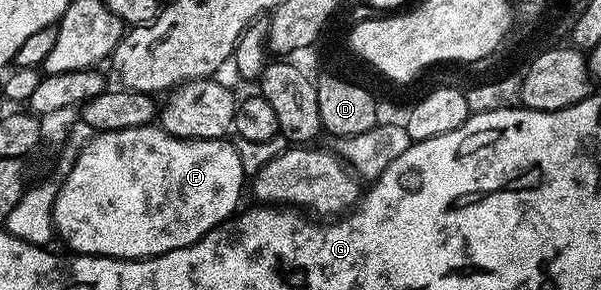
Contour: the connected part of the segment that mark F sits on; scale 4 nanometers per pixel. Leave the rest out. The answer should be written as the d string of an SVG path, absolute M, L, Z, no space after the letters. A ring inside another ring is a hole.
M160 125L136 127L135 129L115 129L97 133L92 141L82 149L75 161L71 173L67 174L62 188L53 202L53 229L54 232L70 248L70 252L78 255L108 255L114 259L151 259L155 255L171 253L175 249L183 249L195 241L199 241L211 229L215 229L238 210L237 202L241 199L241 190L246 190L247 175L241 164L241 155L224 139L180 139L167 133Z

